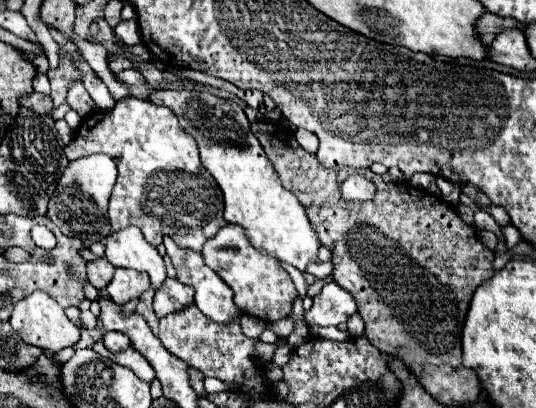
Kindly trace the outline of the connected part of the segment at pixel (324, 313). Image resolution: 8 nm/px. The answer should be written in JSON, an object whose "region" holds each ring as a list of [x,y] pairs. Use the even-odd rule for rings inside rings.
{"region":[[[327,282],[323,290],[313,298],[313,306],[305,314],[305,320],[319,326],[337,326],[341,322],[347,322],[355,312],[357,304],[351,294],[339,288],[335,282]]]}

